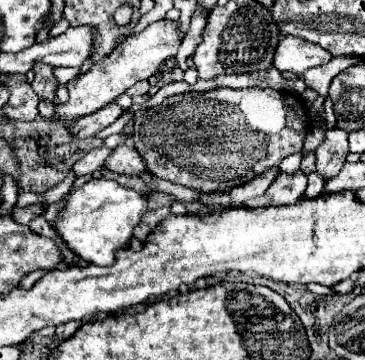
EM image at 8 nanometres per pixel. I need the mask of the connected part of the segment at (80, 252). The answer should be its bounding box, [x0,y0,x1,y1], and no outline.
[54,178,148,266]

